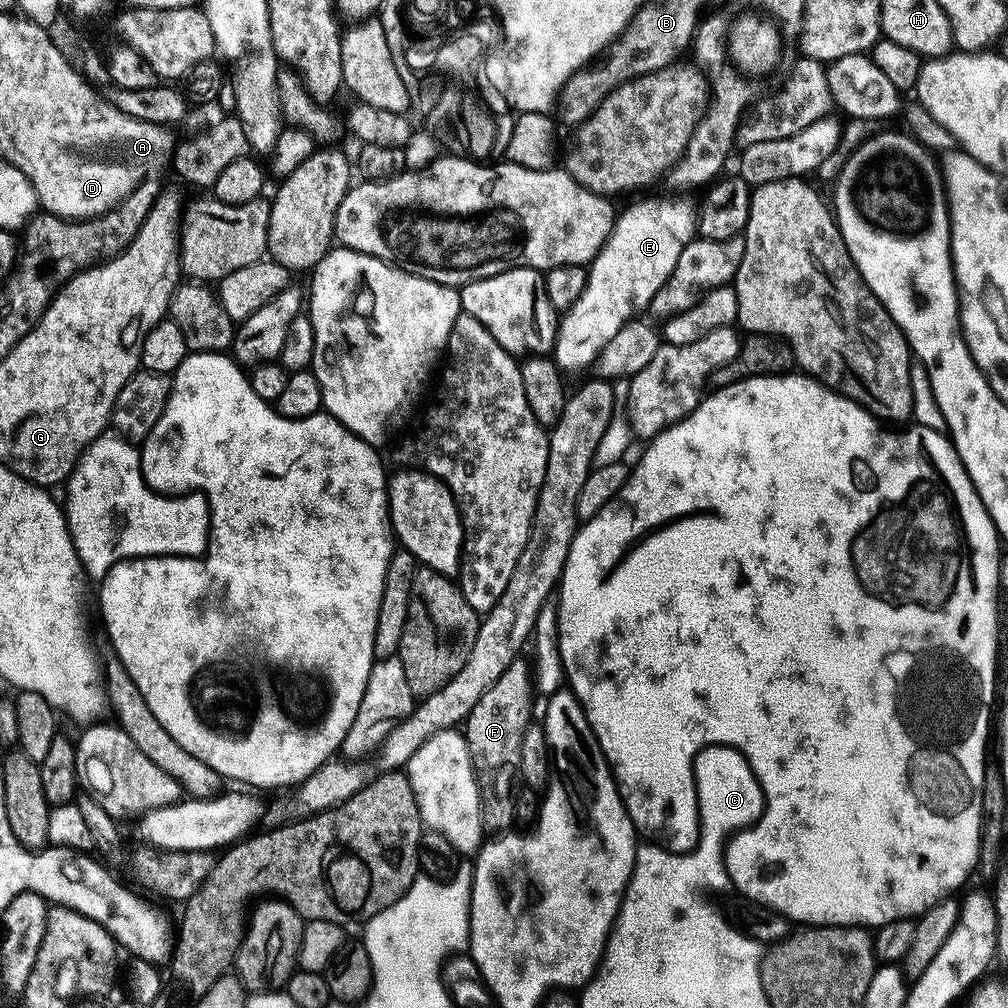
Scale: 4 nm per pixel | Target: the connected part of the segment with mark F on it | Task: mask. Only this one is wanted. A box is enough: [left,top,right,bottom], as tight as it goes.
[462,658,534,834]

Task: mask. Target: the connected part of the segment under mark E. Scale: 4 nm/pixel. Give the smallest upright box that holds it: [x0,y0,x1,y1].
[554,200,698,369]

